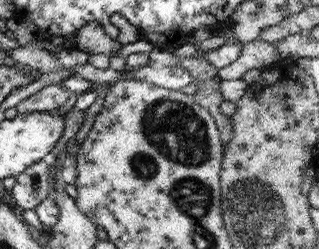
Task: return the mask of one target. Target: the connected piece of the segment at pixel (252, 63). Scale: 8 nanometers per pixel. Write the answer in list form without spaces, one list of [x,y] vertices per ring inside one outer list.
[[[255,40],[241,48],[241,55],[232,64],[219,69],[217,76],[223,79],[240,79],[250,69],[263,70],[280,58],[273,44]]]

